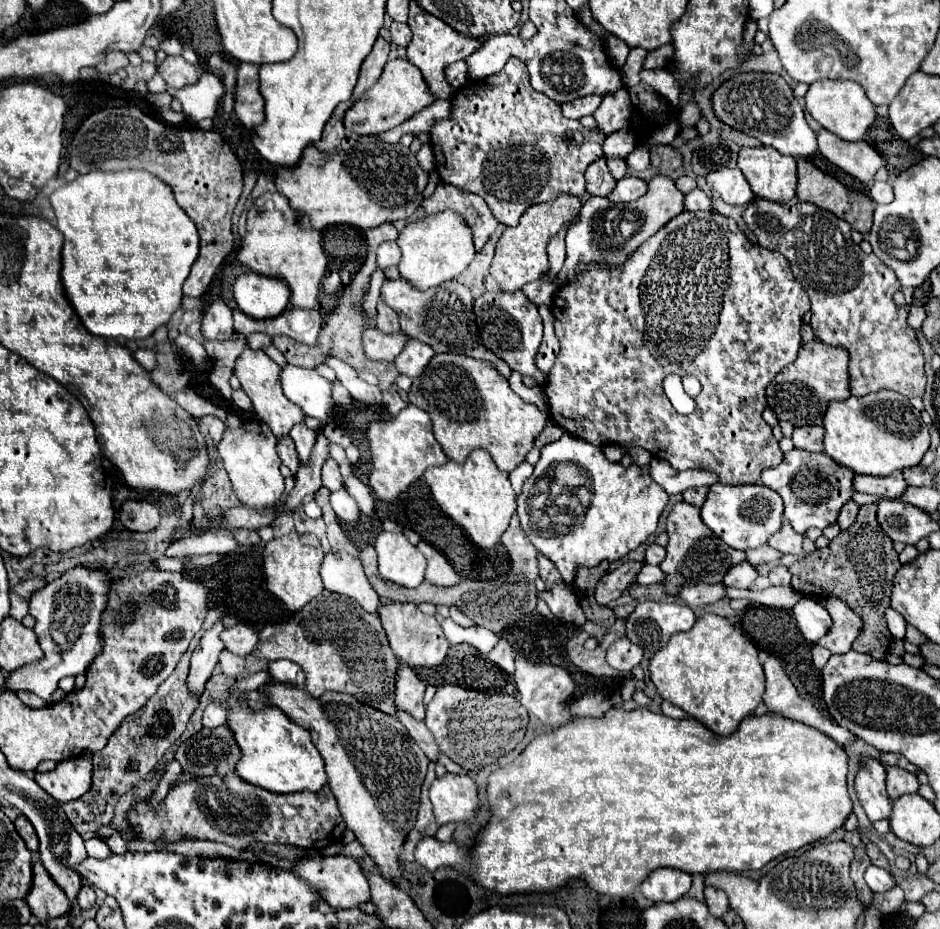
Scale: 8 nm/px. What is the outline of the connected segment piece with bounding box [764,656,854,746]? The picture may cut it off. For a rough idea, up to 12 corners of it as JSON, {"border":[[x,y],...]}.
{"border":[[776,656],[764,662],[768,712],[810,724],[840,746],[852,732],[804,700]]}

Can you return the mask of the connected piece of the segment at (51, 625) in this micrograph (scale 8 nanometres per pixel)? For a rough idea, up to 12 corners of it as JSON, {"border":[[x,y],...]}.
{"border":[[74,568],[30,598],[44,658],[2,690],[50,702],[102,644],[106,572]]}

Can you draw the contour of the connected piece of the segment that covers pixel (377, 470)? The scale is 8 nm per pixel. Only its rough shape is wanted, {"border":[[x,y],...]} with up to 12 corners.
{"border":[[428,412],[370,422],[370,486],[394,502],[448,462]]}

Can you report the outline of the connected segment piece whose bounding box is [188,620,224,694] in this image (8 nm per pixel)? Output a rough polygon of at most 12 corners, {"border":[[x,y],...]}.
{"border":[[224,622],[204,632],[192,654],[188,688],[200,694],[218,654]]}

